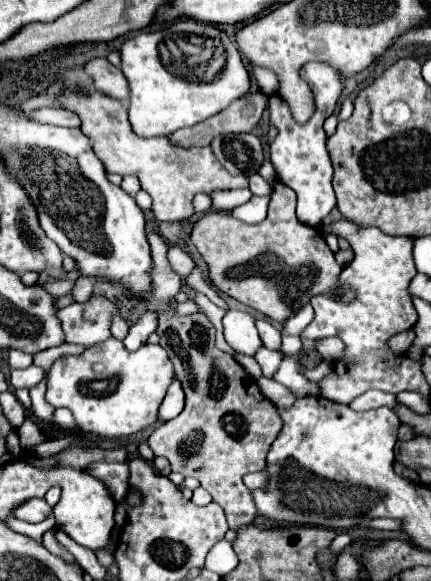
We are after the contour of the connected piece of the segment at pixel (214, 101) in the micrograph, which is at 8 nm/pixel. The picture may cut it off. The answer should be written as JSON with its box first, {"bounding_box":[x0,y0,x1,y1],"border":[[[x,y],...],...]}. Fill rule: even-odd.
{"bounding_box":[122,32,252,137],"border":[[[165,32],[140,33],[122,45],[122,73],[130,83],[130,123],[140,137],[162,137],[172,135],[176,129],[192,127],[208,117],[224,111],[232,101],[250,93],[252,81],[250,73],[242,63],[236,47],[228,49],[228,65],[222,69],[220,77],[211,83],[191,82],[180,79],[169,72],[160,61],[158,43]]]}

